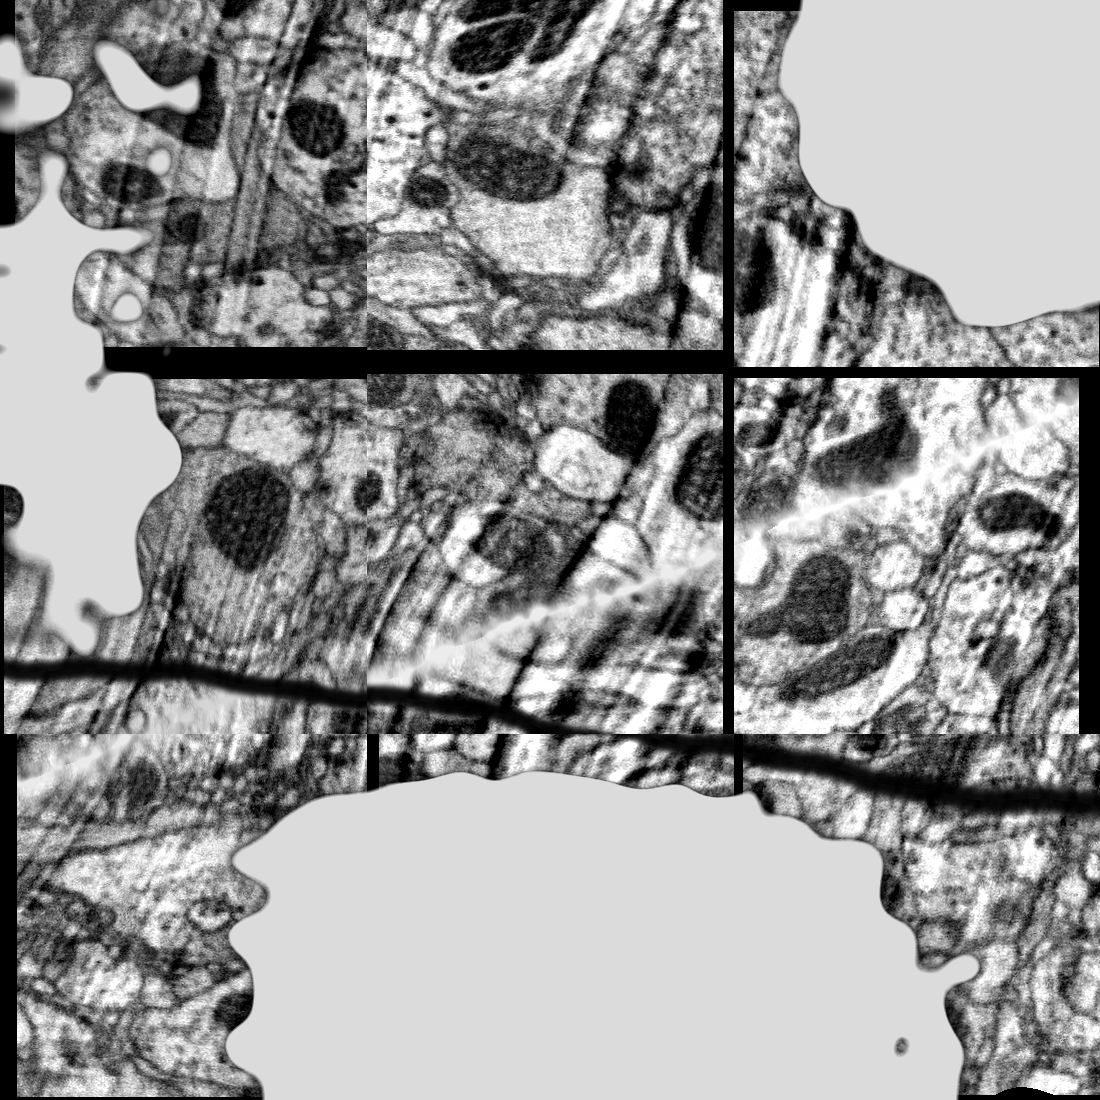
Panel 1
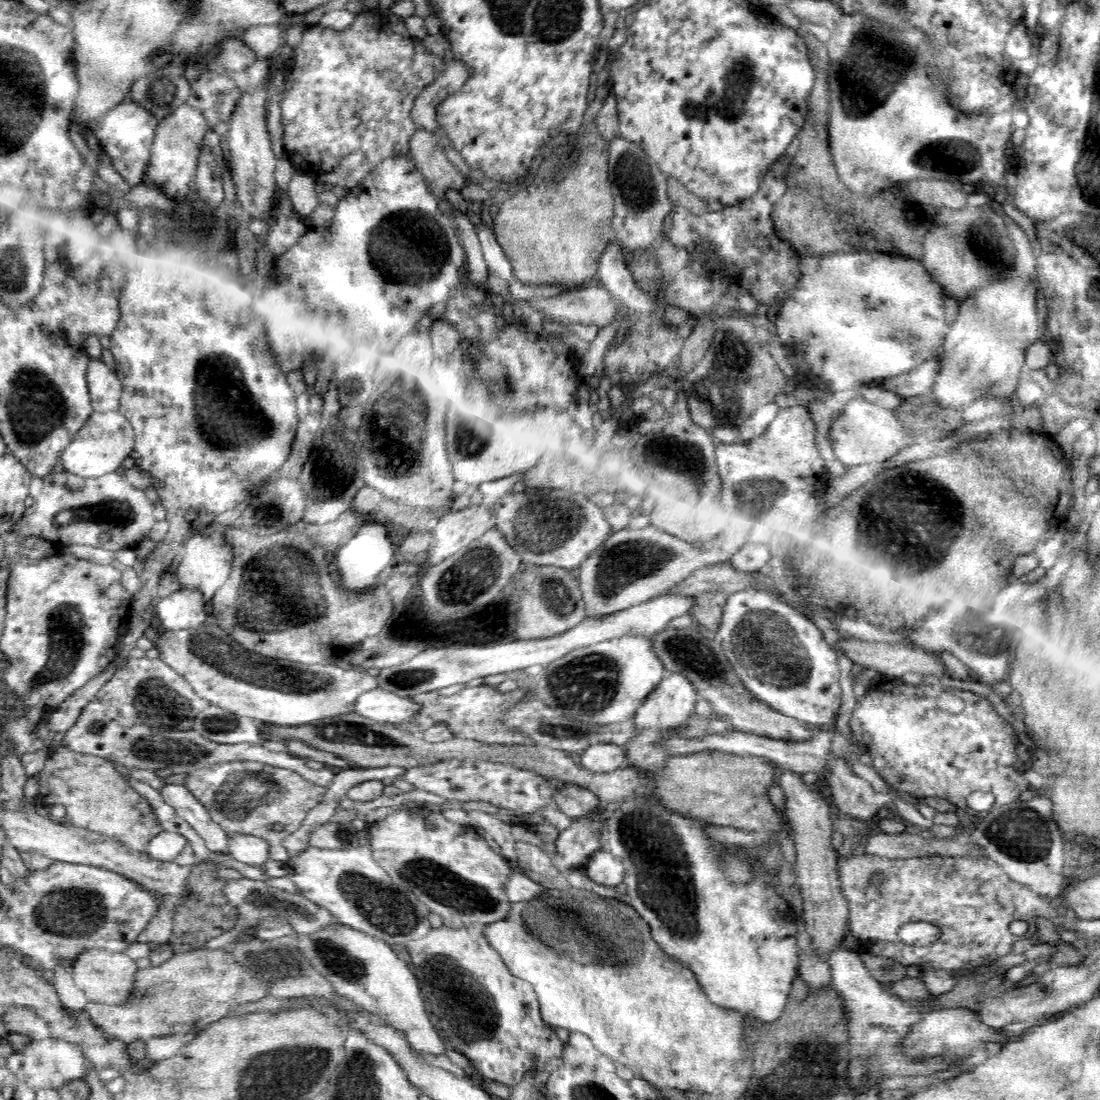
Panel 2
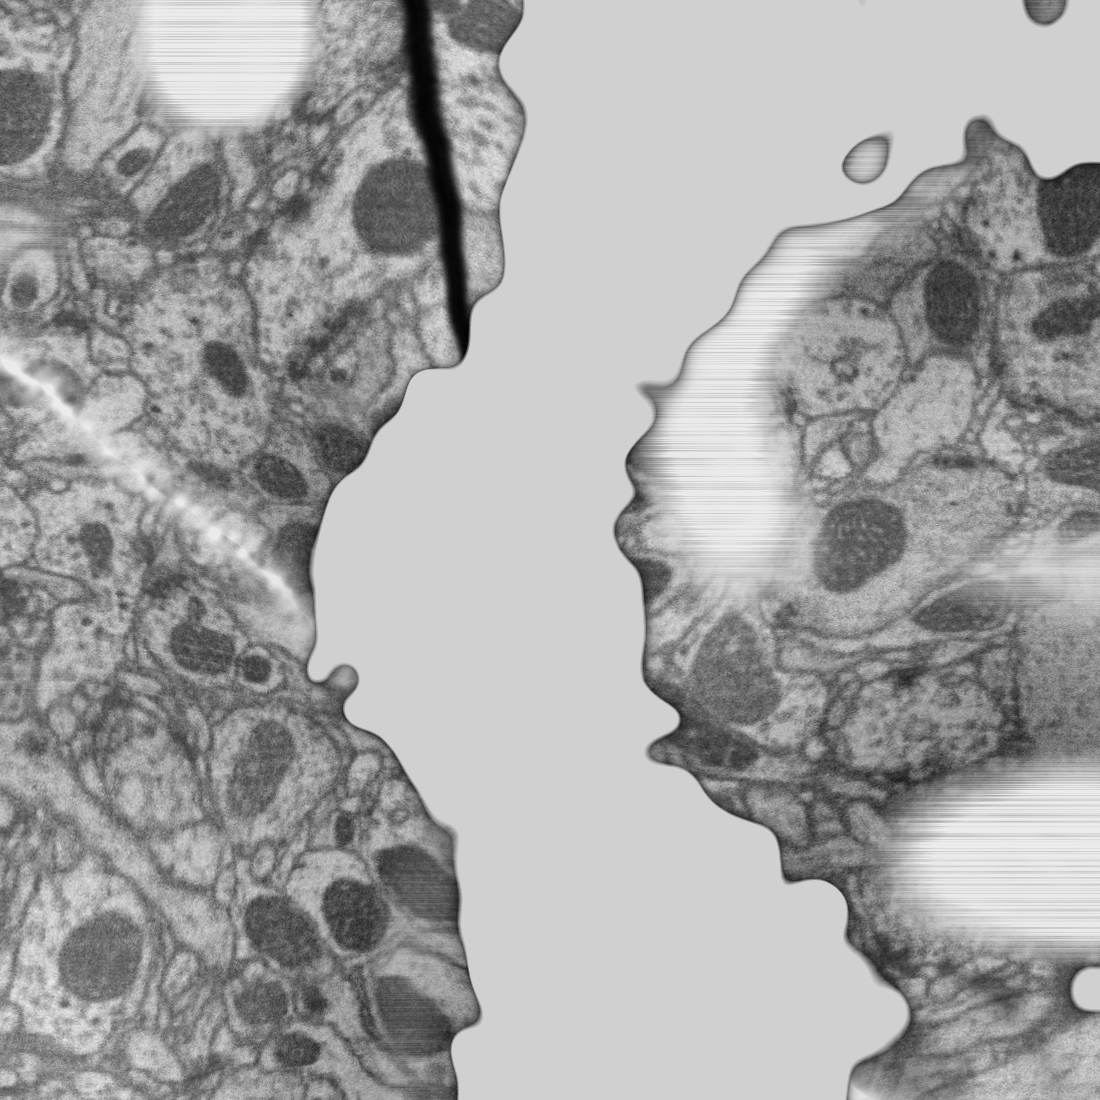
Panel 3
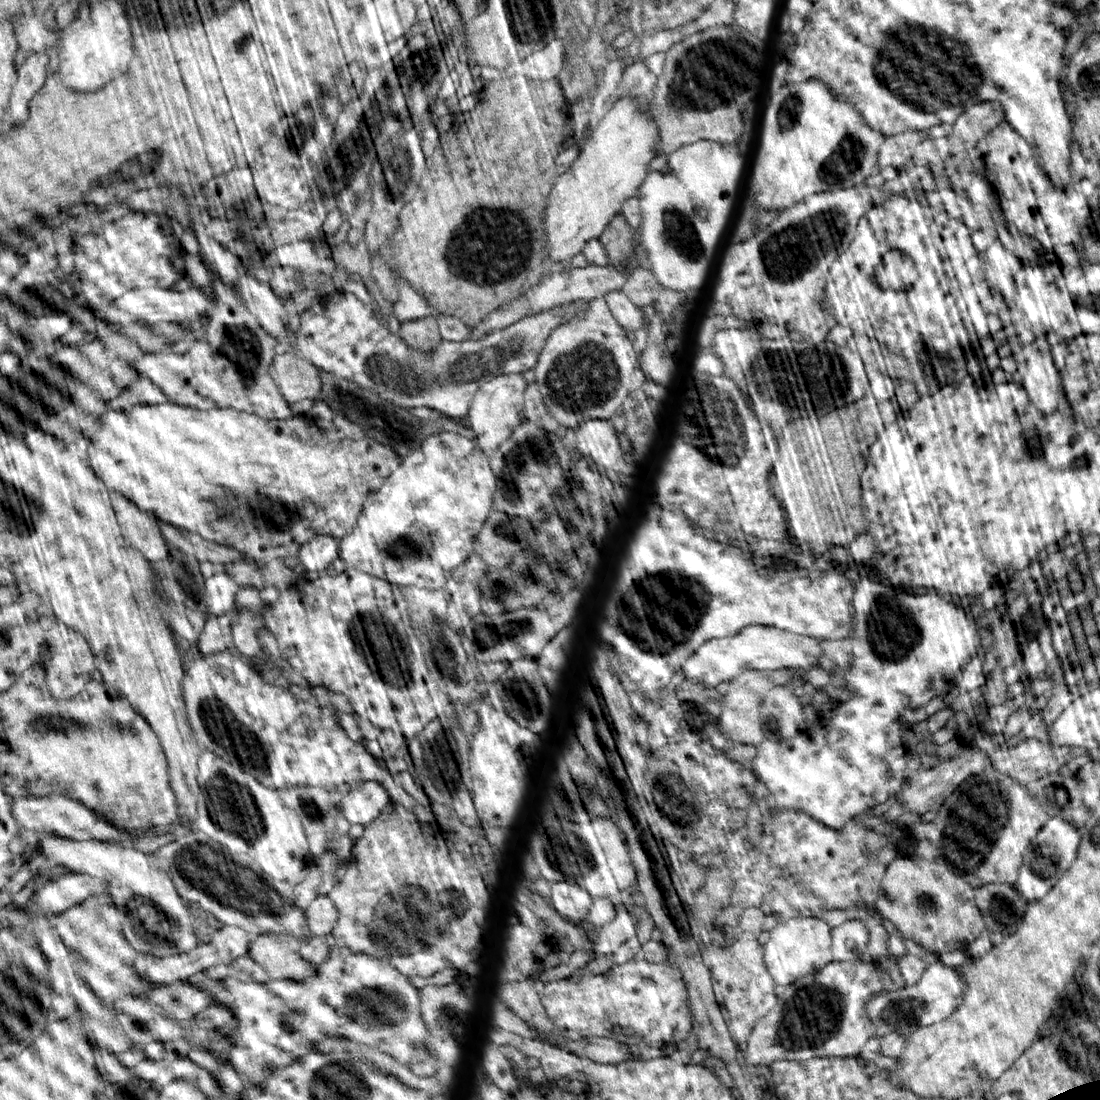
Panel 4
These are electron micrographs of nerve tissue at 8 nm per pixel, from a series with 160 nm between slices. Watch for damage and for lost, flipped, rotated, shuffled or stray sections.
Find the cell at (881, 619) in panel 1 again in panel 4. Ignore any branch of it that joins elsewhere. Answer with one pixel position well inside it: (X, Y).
(570, 902)

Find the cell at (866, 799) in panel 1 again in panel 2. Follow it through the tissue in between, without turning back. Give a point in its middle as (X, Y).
(249, 850)

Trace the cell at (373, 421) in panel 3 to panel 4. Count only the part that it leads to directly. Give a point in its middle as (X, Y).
(770, 649)

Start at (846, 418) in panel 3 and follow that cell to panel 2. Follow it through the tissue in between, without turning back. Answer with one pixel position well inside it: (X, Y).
(917, 382)

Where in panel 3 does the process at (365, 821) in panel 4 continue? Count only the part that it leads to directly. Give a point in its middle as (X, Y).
(361, 769)

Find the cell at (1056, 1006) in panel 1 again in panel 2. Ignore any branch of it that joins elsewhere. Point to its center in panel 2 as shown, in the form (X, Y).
(19, 1021)

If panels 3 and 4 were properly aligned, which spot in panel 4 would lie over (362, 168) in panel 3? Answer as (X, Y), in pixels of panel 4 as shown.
(925, 660)

